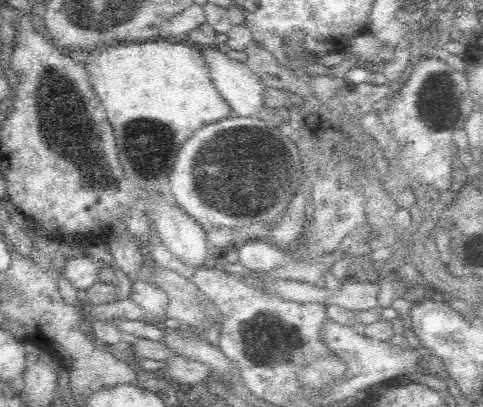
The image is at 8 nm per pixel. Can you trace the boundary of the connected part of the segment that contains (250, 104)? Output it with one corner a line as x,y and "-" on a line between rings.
216,44
214,46
204,46
202,56
204,56
206,66
210,70
210,78
216,86
216,90
222,94
224,102
230,106
232,116
236,116
236,118
254,118
266,108
266,96
264,96
266,86
262,84
260,76
256,76
244,62
236,62
236,60
228,58
224,46
216,46

